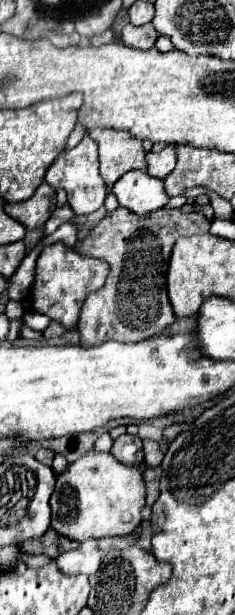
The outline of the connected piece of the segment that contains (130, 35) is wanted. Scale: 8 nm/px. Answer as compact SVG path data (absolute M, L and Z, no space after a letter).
M127 24L123 28L123 34L121 34L121 40L125 46L131 46L131 48L141 48L141 50L149 50L153 48L155 40L157 40L157 30L151 26L151 24L145 24L145 26L133 26L133 24Z

